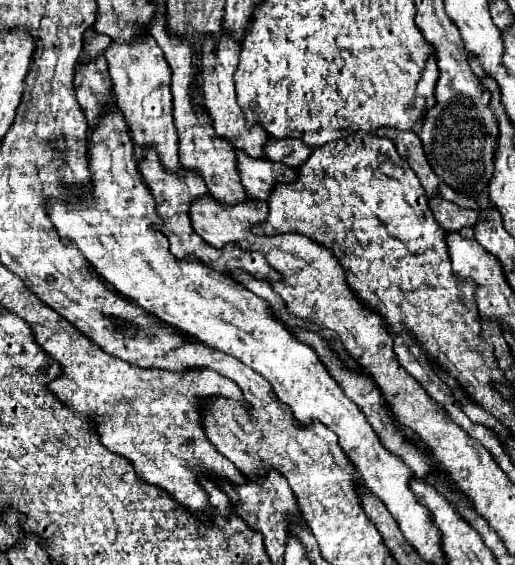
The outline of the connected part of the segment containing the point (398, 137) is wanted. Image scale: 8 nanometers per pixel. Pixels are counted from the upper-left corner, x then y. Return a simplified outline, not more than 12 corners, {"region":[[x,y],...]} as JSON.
{"region":[[380,128],[420,178],[428,196],[438,192],[438,176],[426,162],[414,130]]}

